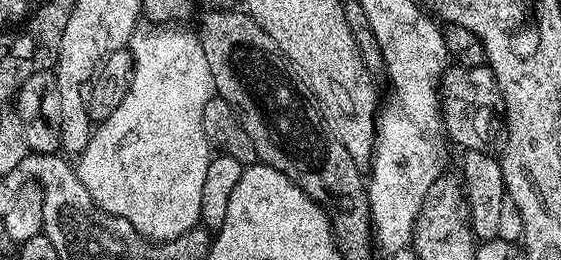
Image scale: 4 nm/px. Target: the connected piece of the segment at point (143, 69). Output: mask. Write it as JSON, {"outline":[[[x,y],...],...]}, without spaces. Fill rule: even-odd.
{"outline":[[[173,26],[142,27],[133,33],[133,76],[119,108],[96,125],[89,144],[76,161],[77,177],[104,212],[127,218],[146,240],[174,240],[198,227],[201,219],[203,181],[206,180],[211,149],[203,134],[203,106],[215,94],[211,70],[196,35],[176,32]]]}

